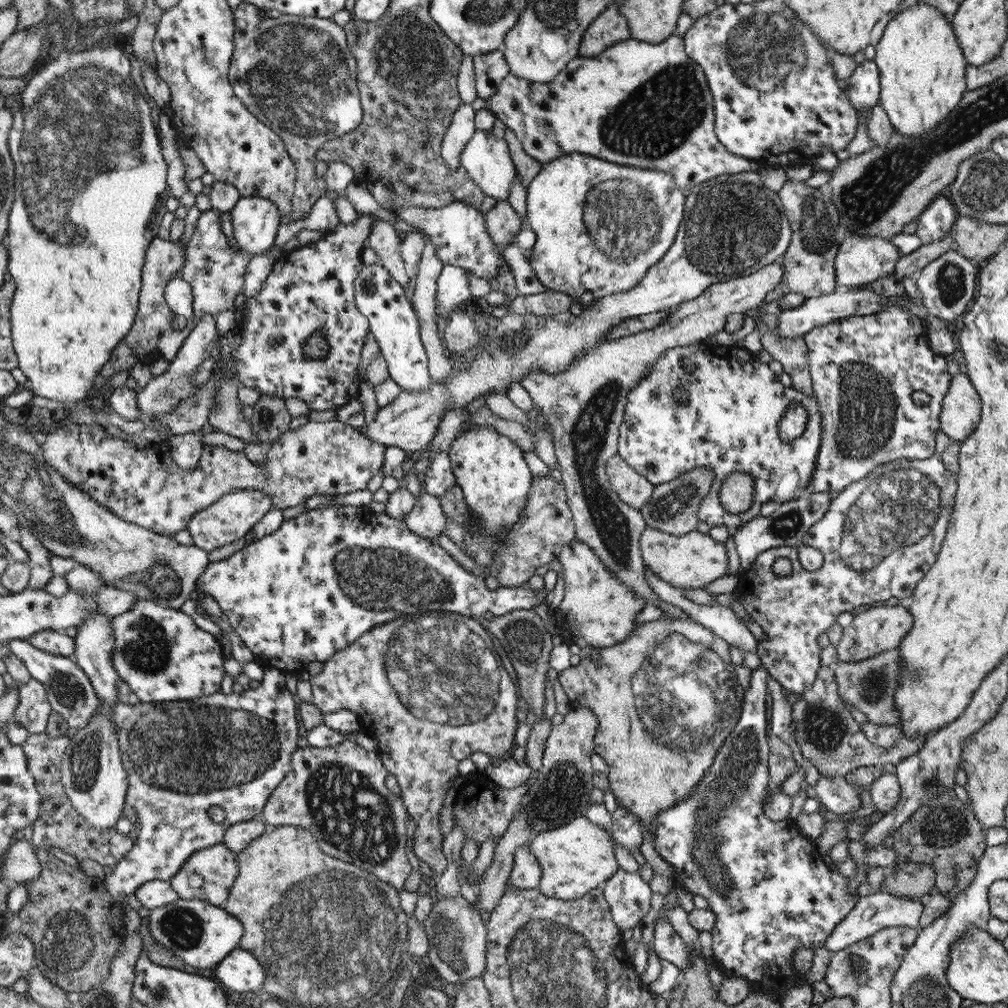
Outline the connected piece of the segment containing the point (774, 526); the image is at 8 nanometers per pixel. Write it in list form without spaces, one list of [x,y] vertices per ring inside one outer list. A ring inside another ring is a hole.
[[[805,492],[796,500],[779,503],[776,510],[768,517],[762,515],[748,520],[746,524],[732,530],[734,546],[745,571],[756,557],[769,548],[792,545],[798,548],[798,561],[806,570],[816,570],[822,566],[824,558],[820,550],[810,548],[802,542],[804,533],[820,520],[830,506],[833,494],[829,492]]]

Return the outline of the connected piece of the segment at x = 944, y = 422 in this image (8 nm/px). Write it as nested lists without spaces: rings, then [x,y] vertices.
[[[956,374],[943,399],[939,428],[950,440],[966,441],[981,419],[981,399],[967,374]]]

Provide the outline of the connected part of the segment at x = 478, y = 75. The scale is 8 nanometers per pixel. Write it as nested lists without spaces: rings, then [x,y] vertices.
[[[501,50],[474,55],[473,63],[477,96],[488,100],[498,90],[502,79],[511,74],[508,63]]]

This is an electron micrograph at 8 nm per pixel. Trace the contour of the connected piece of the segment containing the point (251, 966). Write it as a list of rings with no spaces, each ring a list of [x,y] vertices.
[[[236,948],[215,968],[217,980],[234,992],[260,992],[267,978],[260,960],[242,948]]]

